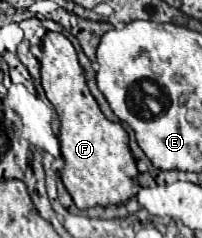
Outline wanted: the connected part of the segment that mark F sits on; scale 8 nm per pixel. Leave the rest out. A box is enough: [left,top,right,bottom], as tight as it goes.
[41,32,139,210]

